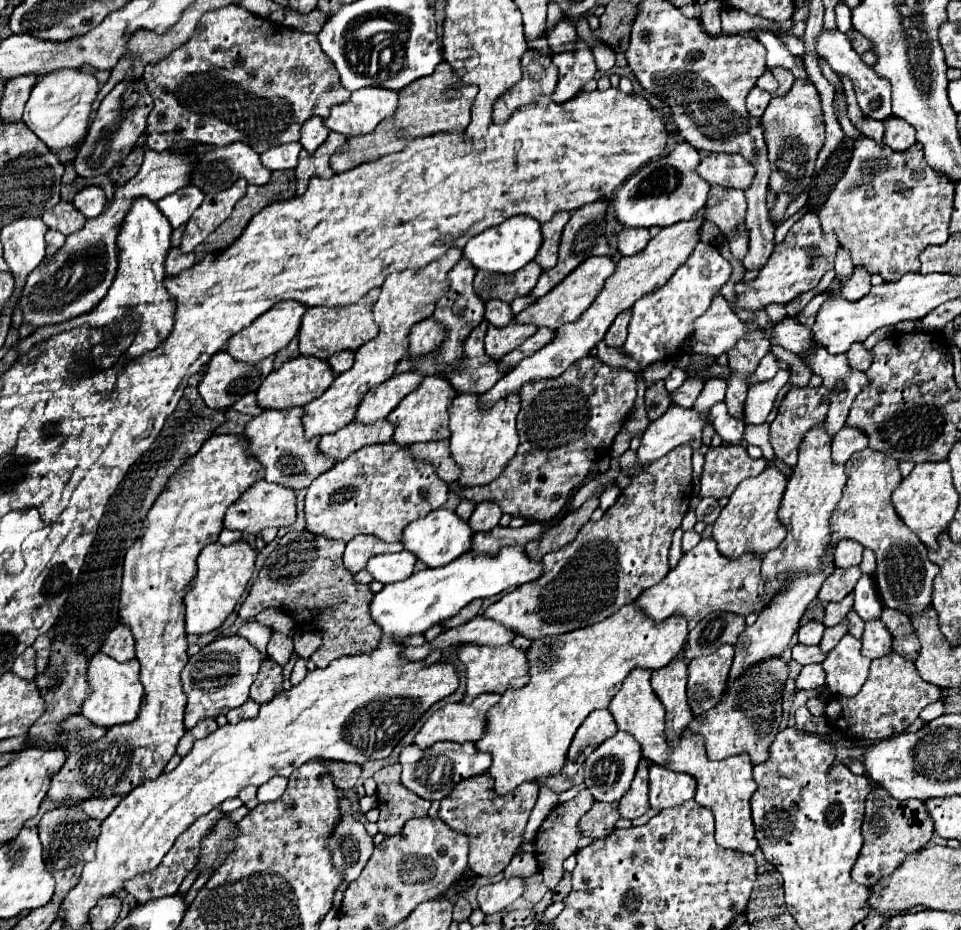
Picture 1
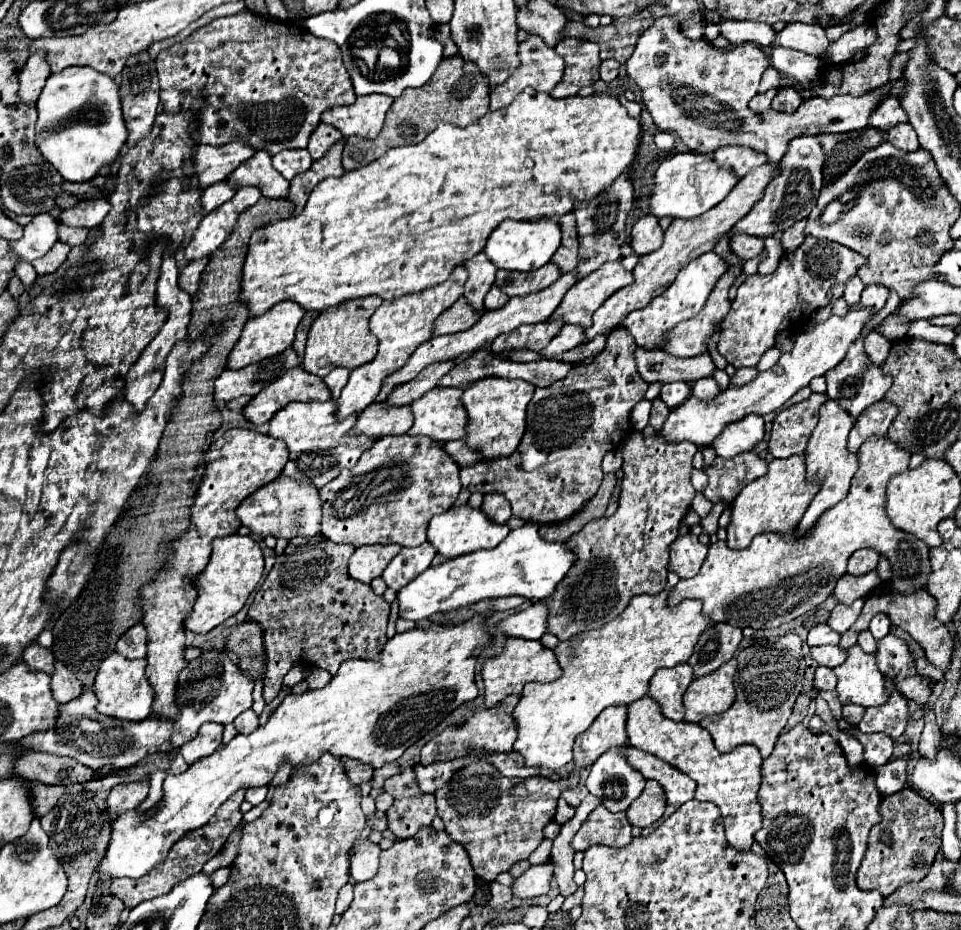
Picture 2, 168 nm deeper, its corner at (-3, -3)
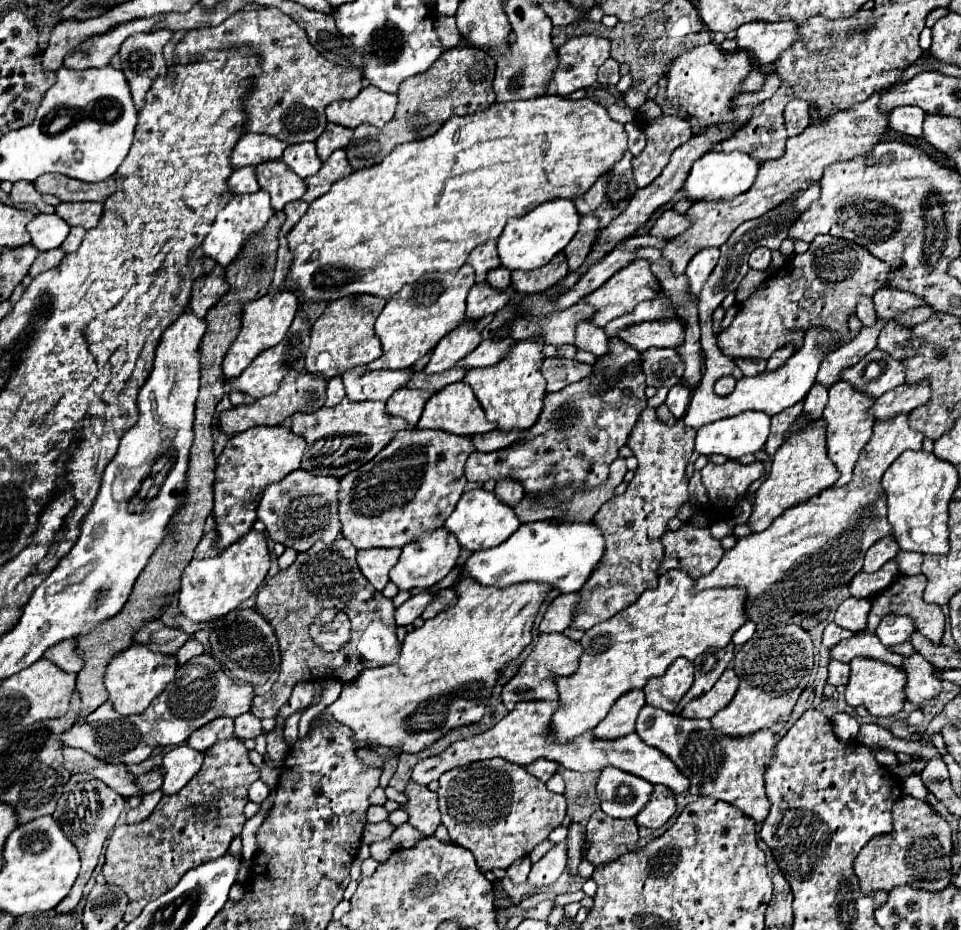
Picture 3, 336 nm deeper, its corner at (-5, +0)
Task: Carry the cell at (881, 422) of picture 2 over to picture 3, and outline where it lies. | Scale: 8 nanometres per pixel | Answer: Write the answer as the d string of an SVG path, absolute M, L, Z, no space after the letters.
M926 381L916 385L900 385L898 389L892 389L878 397L870 407L870 413L876 419L892 419L898 413L910 413L916 407L926 405L930 401L930 395L930 383Z

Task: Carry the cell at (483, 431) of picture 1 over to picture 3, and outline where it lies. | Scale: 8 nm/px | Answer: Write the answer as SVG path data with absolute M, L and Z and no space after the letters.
M542 339L516 341L500 363L484 369L470 369L464 375L464 381L472 387L476 399L480 401L486 413L486 419L496 423L498 429L502 431L530 429L536 423L546 397L546 379L542 377L540 371L544 361L542 349L544 349Z

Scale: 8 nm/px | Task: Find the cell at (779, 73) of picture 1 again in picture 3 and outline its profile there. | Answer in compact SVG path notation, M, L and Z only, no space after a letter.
M794 99L786 105L784 111L784 119L786 119L786 129L790 137L800 135L808 125L810 125L810 107L808 103L804 103L802 99Z

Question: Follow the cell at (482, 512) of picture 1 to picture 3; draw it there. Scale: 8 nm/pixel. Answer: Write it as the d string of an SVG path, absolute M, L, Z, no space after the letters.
M502 479L496 483L494 493L500 497L500 501L510 503L514 507L524 497L524 487L516 479Z

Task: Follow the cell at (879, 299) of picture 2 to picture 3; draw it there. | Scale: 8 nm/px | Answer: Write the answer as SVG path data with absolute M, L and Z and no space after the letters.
M894 287L888 289L880 289L874 295L874 307L876 307L876 315L880 319L894 319L894 315L898 315L900 311L908 311L914 307L924 307L924 299L910 295L906 291L898 291Z

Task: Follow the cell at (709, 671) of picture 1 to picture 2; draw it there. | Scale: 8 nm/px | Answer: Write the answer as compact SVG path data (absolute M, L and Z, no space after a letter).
M730 658L730 662L724 662L720 670L714 670L712 674L706 674L704 678L694 678L684 694L684 708L686 708L686 720L688 722L700 722L704 716L720 714L728 710L734 702L734 672L736 672L736 660Z

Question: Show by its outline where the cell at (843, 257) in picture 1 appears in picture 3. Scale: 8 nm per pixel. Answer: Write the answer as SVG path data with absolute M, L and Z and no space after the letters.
M862 297L862 299L858 301L856 315L858 315L858 319L862 321L862 325L864 325L864 327L874 325L874 323L878 321L876 311L874 311L874 303L872 303L872 299L868 299L868 297Z

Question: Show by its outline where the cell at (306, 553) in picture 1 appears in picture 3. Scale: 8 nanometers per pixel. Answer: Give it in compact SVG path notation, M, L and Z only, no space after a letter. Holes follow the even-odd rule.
M348 539L334 541L328 549L320 551L304 551L298 553L292 567L286 571L278 571L268 583L260 589L256 611L274 627L282 663L280 675L272 689L260 697L254 697L250 713L258 719L276 717L280 707L288 701L292 689L300 681L326 681L338 679L342 683L350 683L368 667L390 665L400 655L400 643L396 639L396 623L394 623L394 605L382 593L370 585L370 581L360 573L356 563L356 547ZM326 607L336 607L350 617L352 633L358 641L346 643L336 653L324 653L316 647L308 635L312 619L318 611Z

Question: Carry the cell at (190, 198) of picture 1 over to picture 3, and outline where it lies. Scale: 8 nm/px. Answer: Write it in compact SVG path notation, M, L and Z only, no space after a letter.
M240 167L234 171L234 175L228 179L228 187L234 195L238 193L256 193L260 191L258 179L254 175L254 167Z

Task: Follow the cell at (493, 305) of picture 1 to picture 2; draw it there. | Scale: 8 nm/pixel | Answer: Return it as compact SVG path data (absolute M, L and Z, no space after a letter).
M492 286L490 288L490 292L486 294L486 300L484 300L484 308L486 310L500 310L504 304L508 302L508 296L500 290L500 288L496 288L496 286Z

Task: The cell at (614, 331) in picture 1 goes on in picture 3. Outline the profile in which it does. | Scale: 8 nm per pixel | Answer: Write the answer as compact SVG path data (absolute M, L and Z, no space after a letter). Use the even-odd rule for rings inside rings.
M610 339L610 353L596 361L596 371L592 377L586 377L578 383L570 383L558 393L548 393L544 399L544 409L526 437L508 449L494 453L474 451L466 465L464 477L468 481L486 483L488 479L518 479L526 493L554 493L564 487L596 487L608 479L608 467L618 457L618 451L626 445L634 423L638 421L642 409L648 405L644 395L644 375L624 377L614 387L592 395L590 387L600 387L606 379L618 375L628 363L638 357L630 345L620 339ZM518 447L524 449L526 459L518 455Z

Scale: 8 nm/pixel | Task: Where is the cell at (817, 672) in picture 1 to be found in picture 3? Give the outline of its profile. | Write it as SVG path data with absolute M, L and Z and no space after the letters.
M832 661L828 669L828 683L838 687L838 685L846 685L848 679L850 679L850 665L842 661Z

